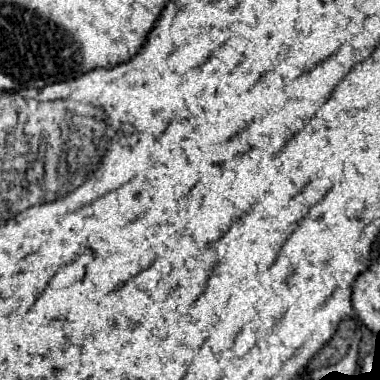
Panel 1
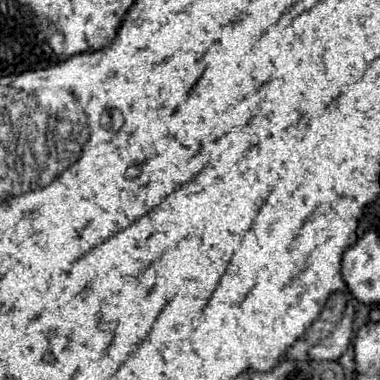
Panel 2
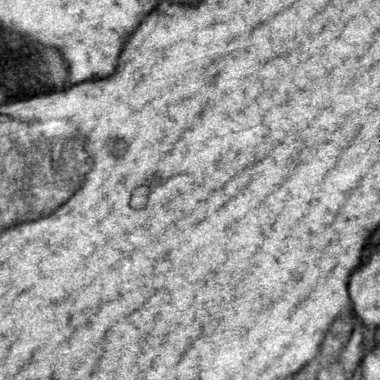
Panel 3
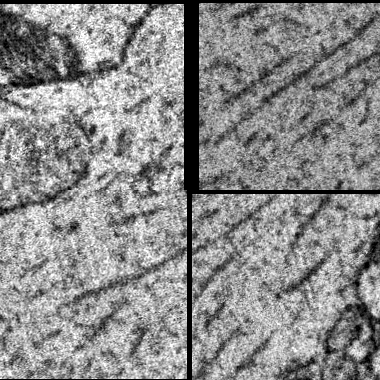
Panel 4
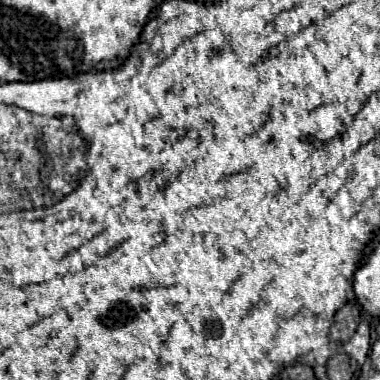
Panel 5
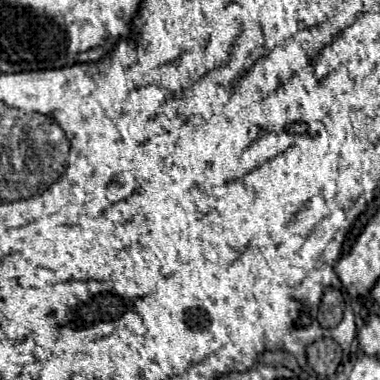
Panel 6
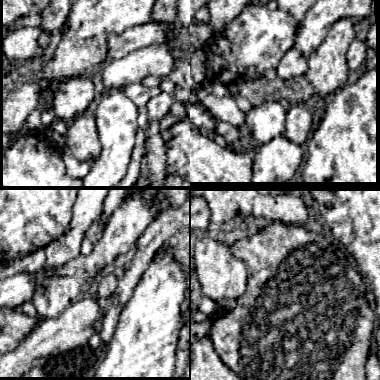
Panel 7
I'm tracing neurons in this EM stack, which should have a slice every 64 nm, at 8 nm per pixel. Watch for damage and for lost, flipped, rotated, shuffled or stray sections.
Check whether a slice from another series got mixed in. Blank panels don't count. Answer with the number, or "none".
7

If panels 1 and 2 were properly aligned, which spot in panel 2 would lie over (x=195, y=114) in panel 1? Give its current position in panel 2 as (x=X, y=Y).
(x=178, y=97)

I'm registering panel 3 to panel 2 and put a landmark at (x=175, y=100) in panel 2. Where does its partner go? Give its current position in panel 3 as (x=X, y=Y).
(x=180, y=128)

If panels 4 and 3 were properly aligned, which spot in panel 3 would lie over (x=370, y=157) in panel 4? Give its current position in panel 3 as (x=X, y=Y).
(x=351, y=159)

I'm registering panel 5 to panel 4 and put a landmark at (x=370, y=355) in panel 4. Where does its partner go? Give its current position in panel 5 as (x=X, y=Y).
(x=368, y=352)

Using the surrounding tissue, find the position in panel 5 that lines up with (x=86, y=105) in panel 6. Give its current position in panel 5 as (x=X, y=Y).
(x=101, y=114)

